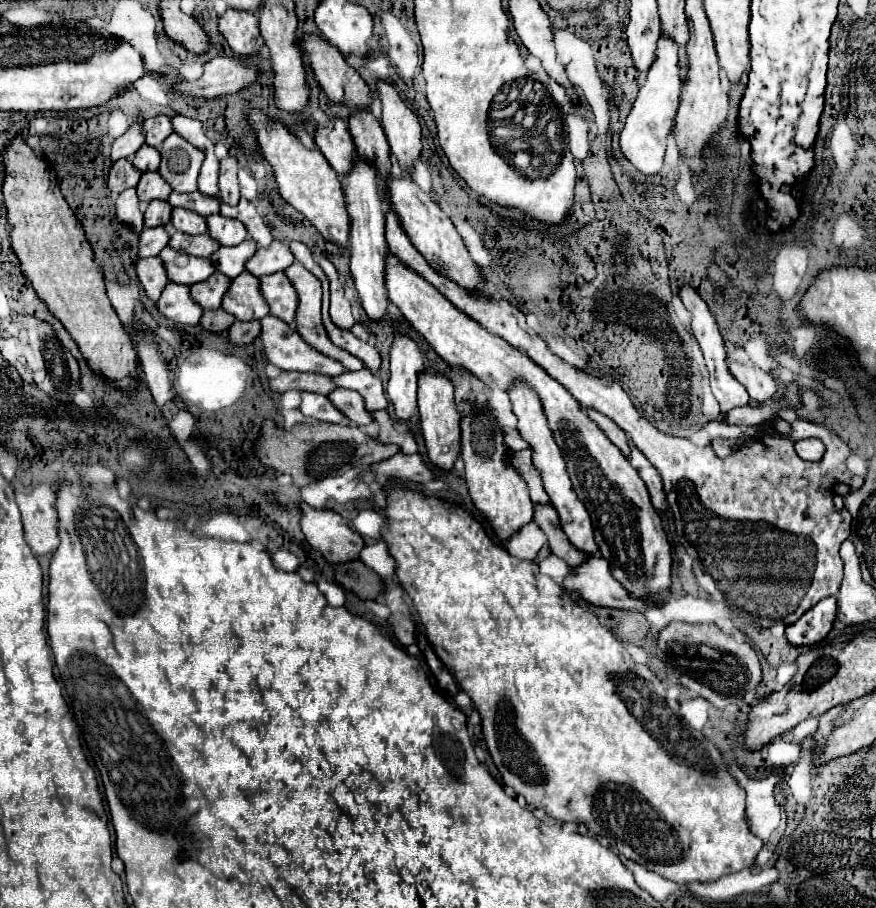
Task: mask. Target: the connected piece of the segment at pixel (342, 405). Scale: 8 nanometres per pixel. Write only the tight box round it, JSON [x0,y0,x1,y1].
[329,388,373,426]

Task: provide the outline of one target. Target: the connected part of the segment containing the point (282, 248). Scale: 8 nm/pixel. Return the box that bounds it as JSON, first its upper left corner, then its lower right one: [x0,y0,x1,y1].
[245,240,295,276]

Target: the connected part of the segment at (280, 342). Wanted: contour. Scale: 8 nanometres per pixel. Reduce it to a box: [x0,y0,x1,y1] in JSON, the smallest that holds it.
[261,316,345,376]

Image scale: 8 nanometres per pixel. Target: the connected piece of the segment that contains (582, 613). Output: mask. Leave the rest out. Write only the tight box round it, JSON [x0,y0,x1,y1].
[381,484,763,884]

